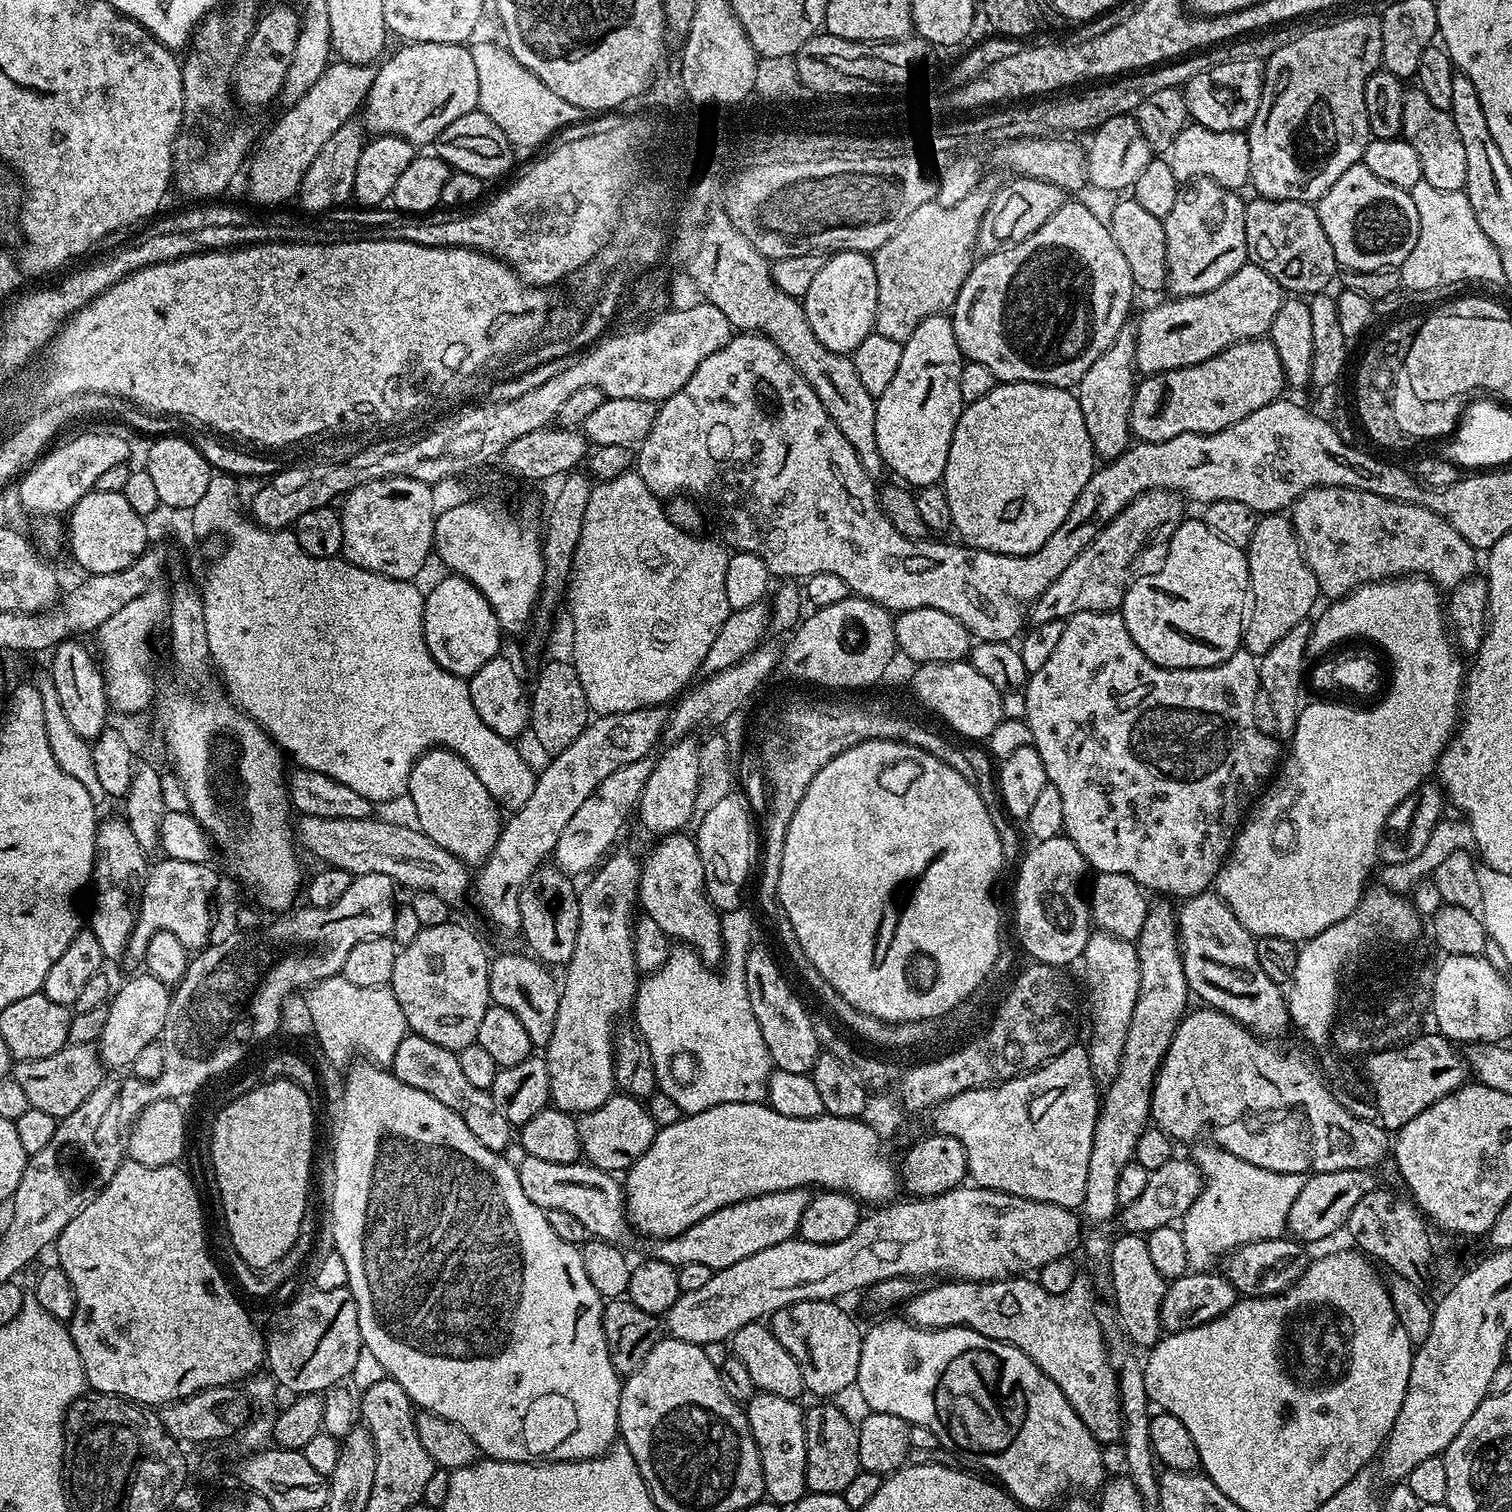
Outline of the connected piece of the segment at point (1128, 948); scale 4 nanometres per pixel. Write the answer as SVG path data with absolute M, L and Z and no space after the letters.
M1093 931L1088 937L1083 964L1088 971L1088 988L1092 991L1092 1044L1087 1045L1088 1057L1097 1085L1107 1086L1118 1074L1118 1066L1122 1062L1122 1050L1126 1046L1126 1034L1134 1014L1134 1002L1138 1002L1140 963L1131 939L1123 940L1108 932Z

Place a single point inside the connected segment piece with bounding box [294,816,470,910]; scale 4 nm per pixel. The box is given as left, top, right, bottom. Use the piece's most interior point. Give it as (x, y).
(405, 855)

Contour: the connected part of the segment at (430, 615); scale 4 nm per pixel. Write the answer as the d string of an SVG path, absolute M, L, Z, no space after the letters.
M448 574L428 596L424 598L424 637L426 646L442 666L455 676L470 677L475 674L490 658L501 655L500 636L502 629L490 602L471 582Z

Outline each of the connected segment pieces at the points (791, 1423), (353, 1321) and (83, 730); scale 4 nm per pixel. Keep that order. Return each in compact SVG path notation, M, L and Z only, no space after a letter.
M757 1391L756 1397L747 1401L748 1425L754 1434L754 1442L760 1451L764 1495L773 1504L791 1506L797 1504L808 1492L806 1482L806 1430L803 1407L790 1398L778 1398L778 1394Z
M308 1286L305 1287L305 1292L300 1292L272 1321L268 1324L268 1332L266 1328L266 1368L269 1368L271 1379L277 1385L280 1384L286 1391L291 1394L323 1394L329 1388L335 1388L341 1382L347 1381L351 1377L354 1370L354 1362L358 1362L358 1354L362 1347L360 1338L360 1327L358 1326L358 1306L354 1302L354 1294L349 1288L339 1288L338 1290L318 1290L317 1288Z
M76 638L62 640L55 648L51 649L52 669L50 669L50 675L54 688L58 692L63 713L66 714L71 728L81 738L91 742L98 734L102 734L110 724L110 720L108 720L108 715L110 715L108 688L104 685L103 671L94 659L93 653L91 651L88 653L78 641L79 639Z

